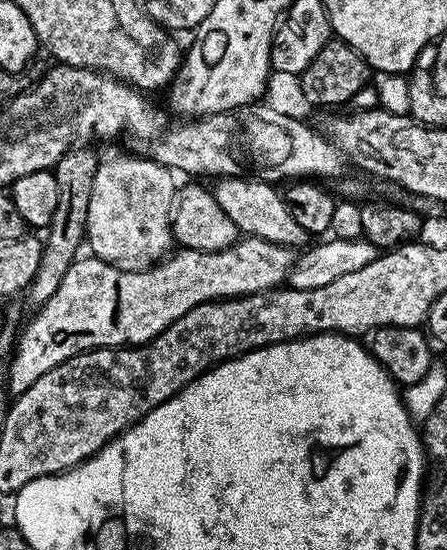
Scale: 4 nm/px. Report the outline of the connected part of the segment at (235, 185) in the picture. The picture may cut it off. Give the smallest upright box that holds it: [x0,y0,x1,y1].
[212,175,308,249]

